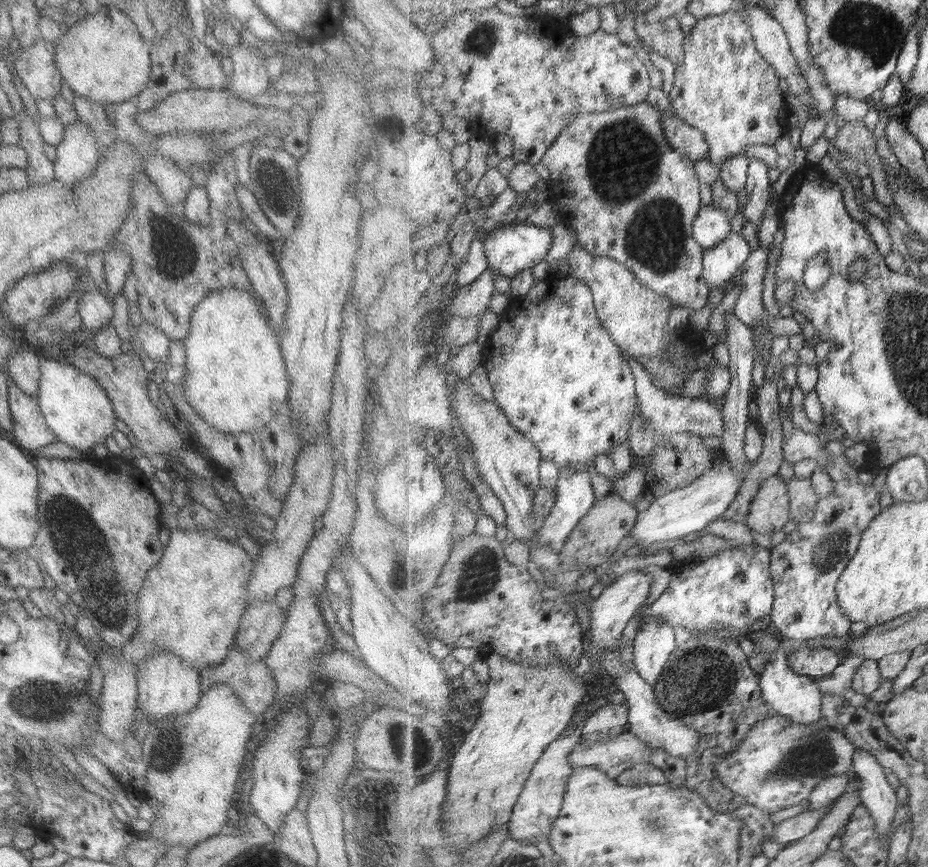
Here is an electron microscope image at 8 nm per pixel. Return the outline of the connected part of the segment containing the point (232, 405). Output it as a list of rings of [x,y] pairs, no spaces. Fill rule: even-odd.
[[[239,289],[215,291],[193,309],[184,344],[184,379],[182,397],[192,412],[213,430],[239,434],[259,430],[286,404],[288,380],[281,358],[277,334],[269,327],[251,295]]]

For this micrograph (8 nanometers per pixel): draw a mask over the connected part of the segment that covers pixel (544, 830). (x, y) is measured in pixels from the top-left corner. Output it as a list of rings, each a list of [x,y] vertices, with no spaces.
[[[585,719],[579,721],[572,729],[562,733],[562,737],[552,742],[547,752],[537,761],[537,765],[532,770],[532,776],[528,778],[524,792],[521,793],[520,800],[517,801],[512,820],[508,823],[511,837],[532,843],[539,836],[548,838],[553,822],[560,815],[561,809],[564,808],[564,796],[568,790],[568,782],[576,769],[569,755],[577,749],[577,745],[581,741],[581,732],[583,732],[585,721]]]

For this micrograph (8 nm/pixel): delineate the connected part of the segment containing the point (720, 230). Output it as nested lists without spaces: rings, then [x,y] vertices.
[[[714,204],[702,208],[693,227],[693,236],[704,248],[712,249],[732,233],[730,216]]]

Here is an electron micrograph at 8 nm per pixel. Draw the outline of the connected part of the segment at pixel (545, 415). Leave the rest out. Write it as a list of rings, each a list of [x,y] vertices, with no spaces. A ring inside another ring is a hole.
[[[552,274],[545,279],[535,280],[525,296],[512,300],[509,310],[507,310],[507,316],[503,316],[499,320],[489,339],[491,342],[491,353],[487,354],[484,368],[488,371],[487,374],[495,401],[500,406],[500,409],[509,417],[512,425],[516,426],[517,430],[528,435],[536,443],[537,448],[541,451],[542,460],[553,459],[553,462],[557,463],[561,470],[569,466],[579,467],[579,465],[589,465],[589,467],[594,468],[595,459],[600,454],[612,452],[620,444],[629,442],[632,420],[639,405],[638,396],[636,395],[636,374],[633,372],[632,366],[629,364],[620,346],[617,346],[617,343],[613,340],[612,334],[605,330],[595,306],[592,288],[588,285],[588,282],[570,276],[560,279]]]

